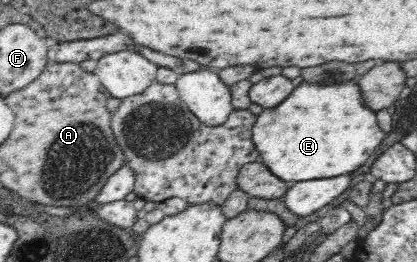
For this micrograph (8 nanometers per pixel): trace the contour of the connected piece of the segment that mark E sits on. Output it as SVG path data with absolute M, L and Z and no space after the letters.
M303 83L279 105L256 116L251 139L260 161L285 184L343 177L365 165L385 137L375 115L361 102L359 86L355 83Z

